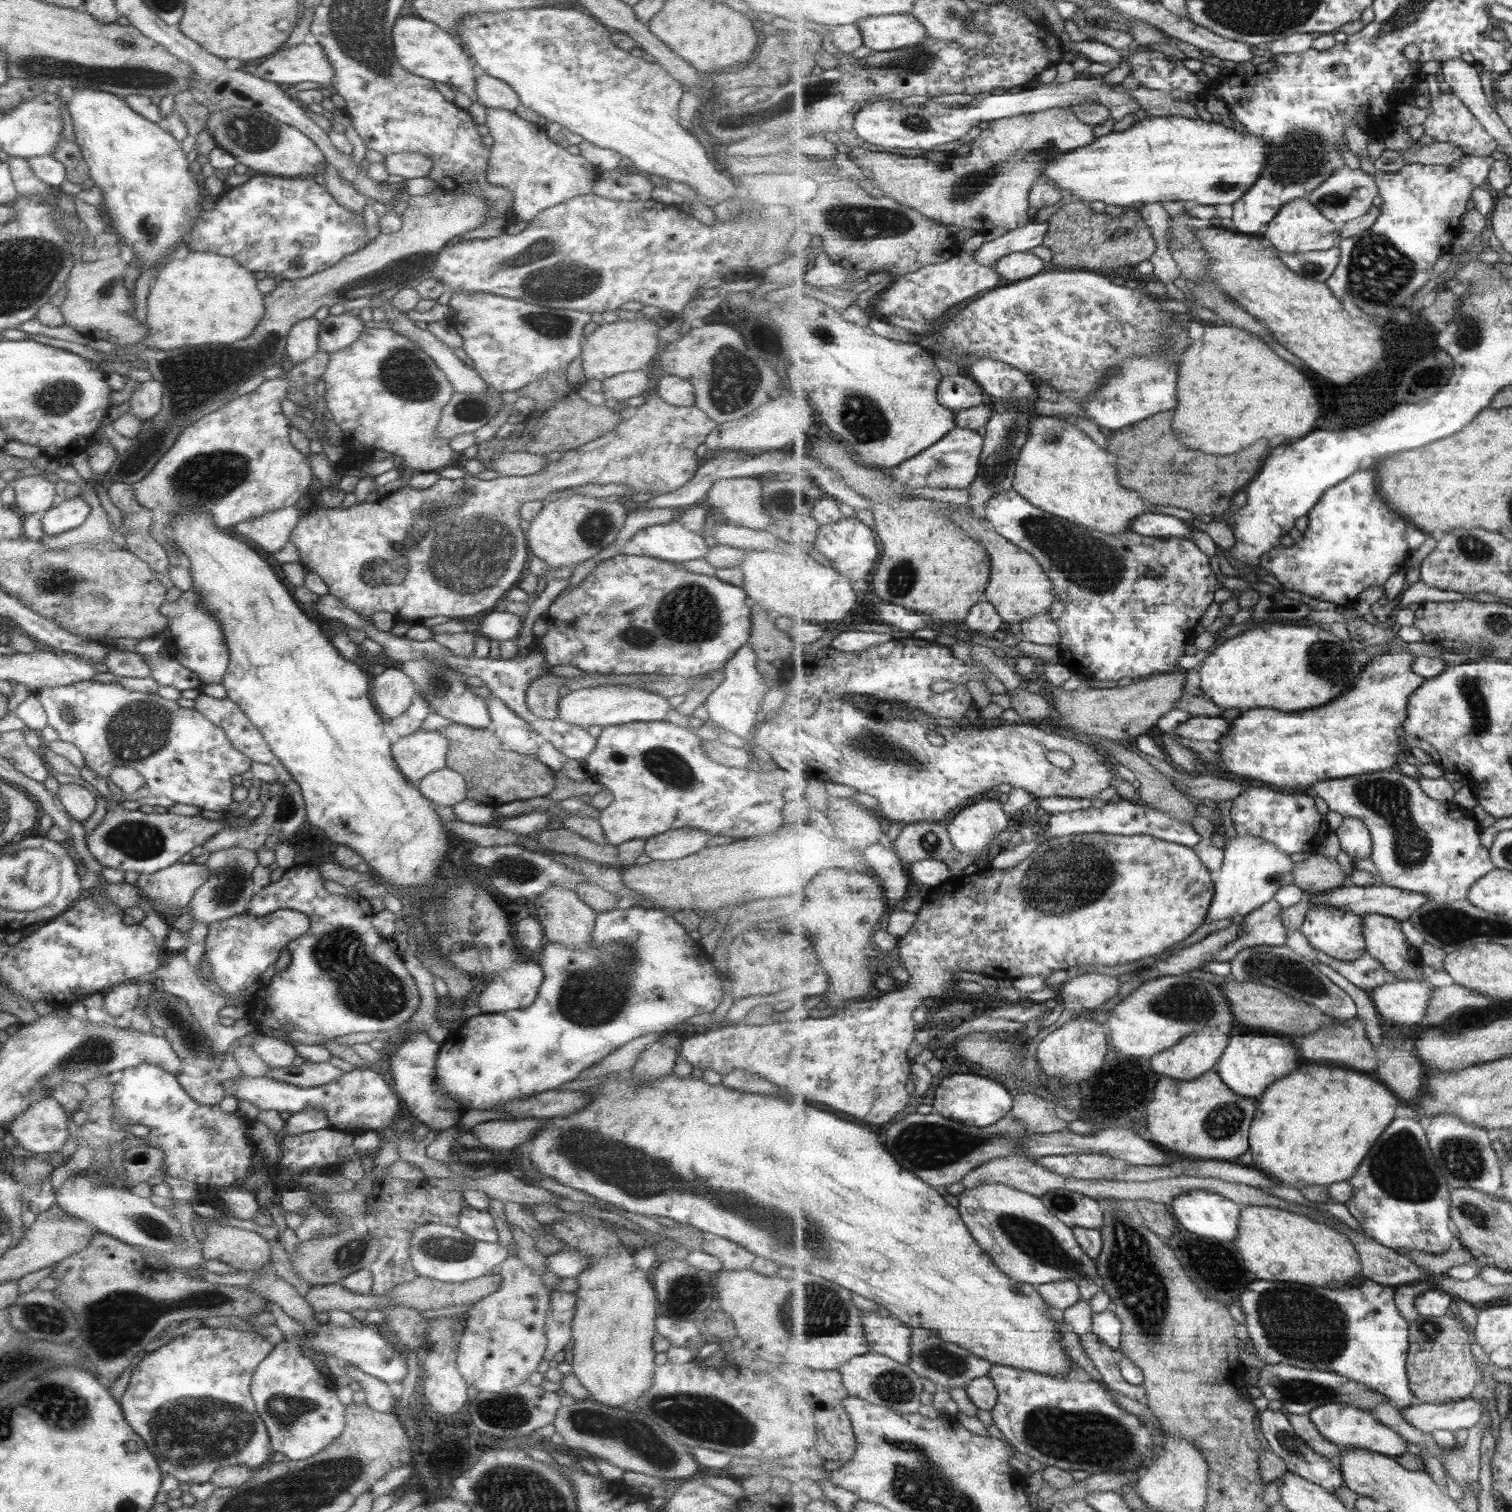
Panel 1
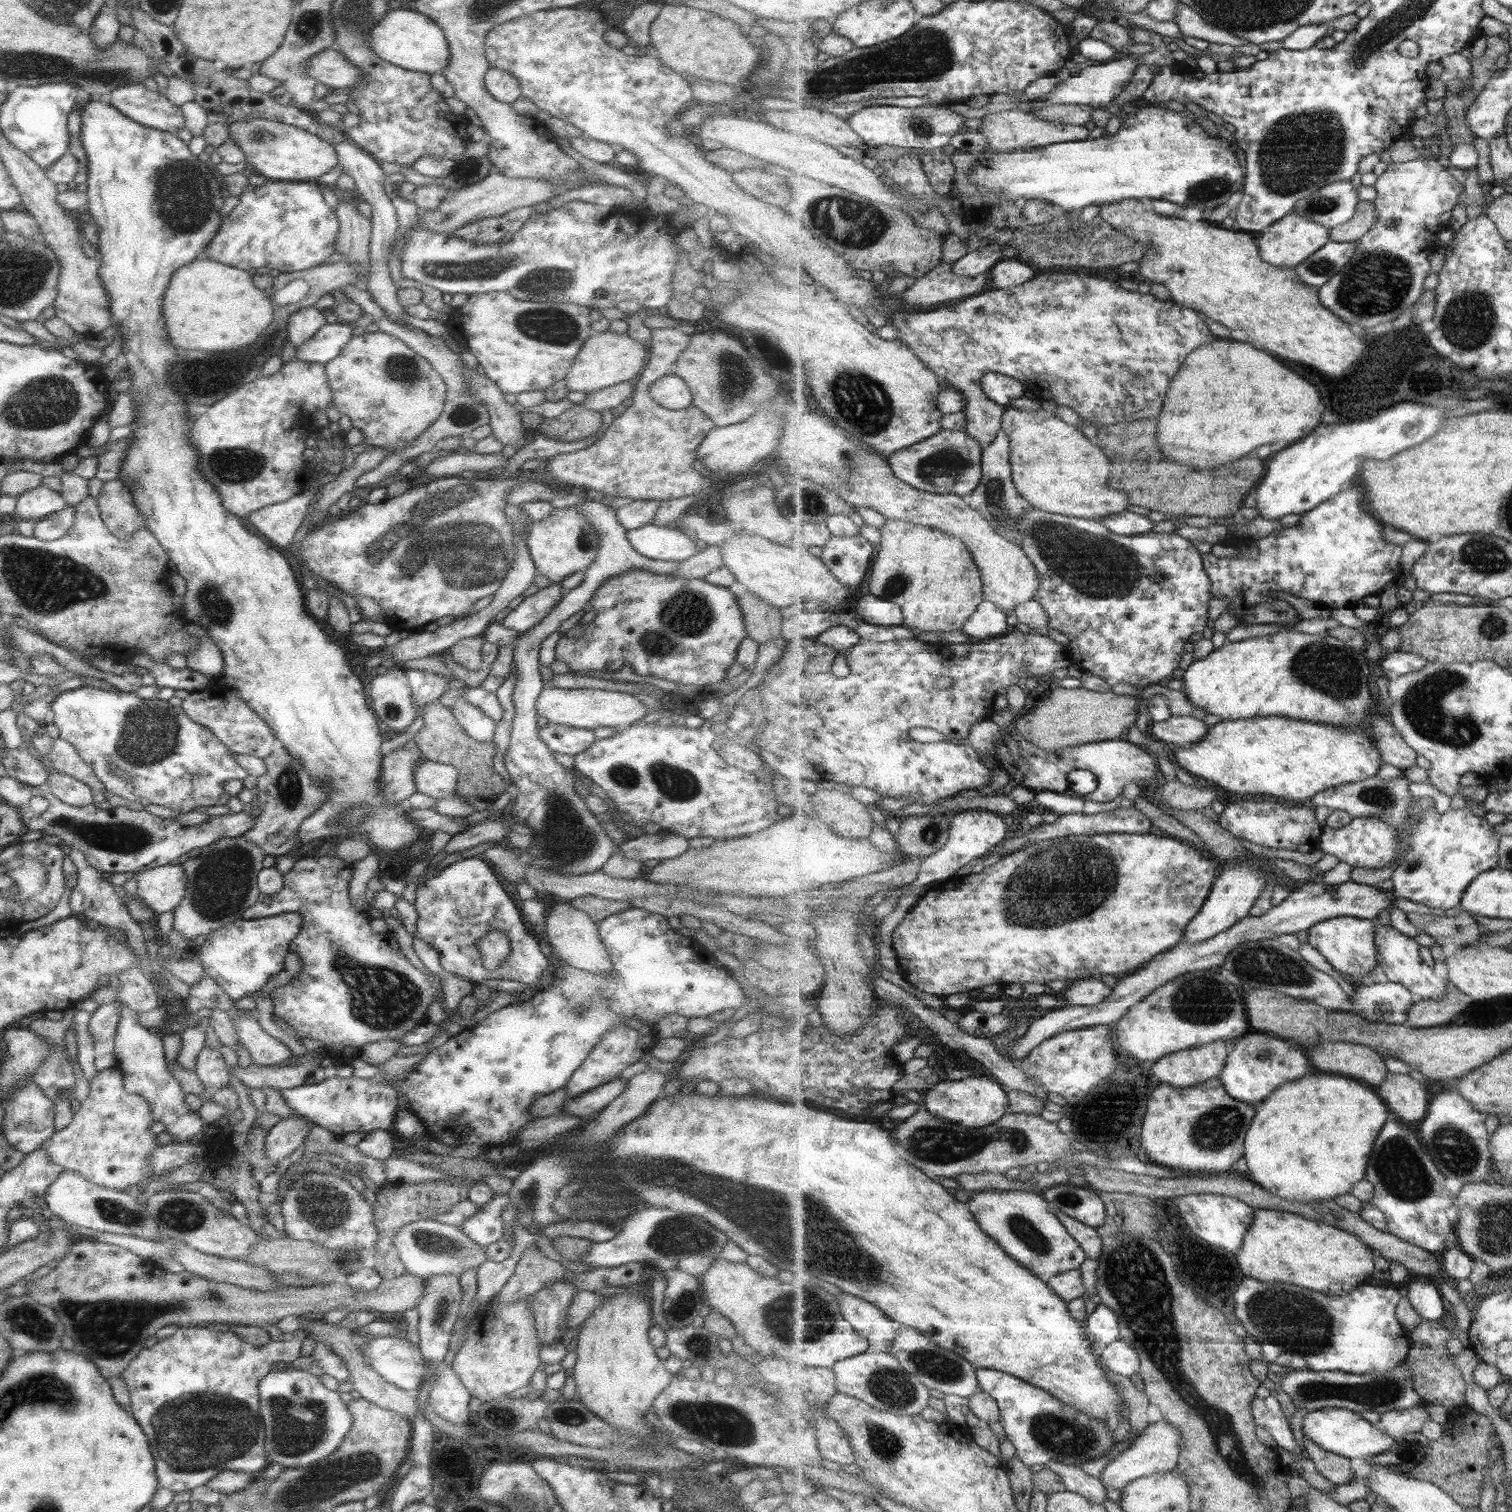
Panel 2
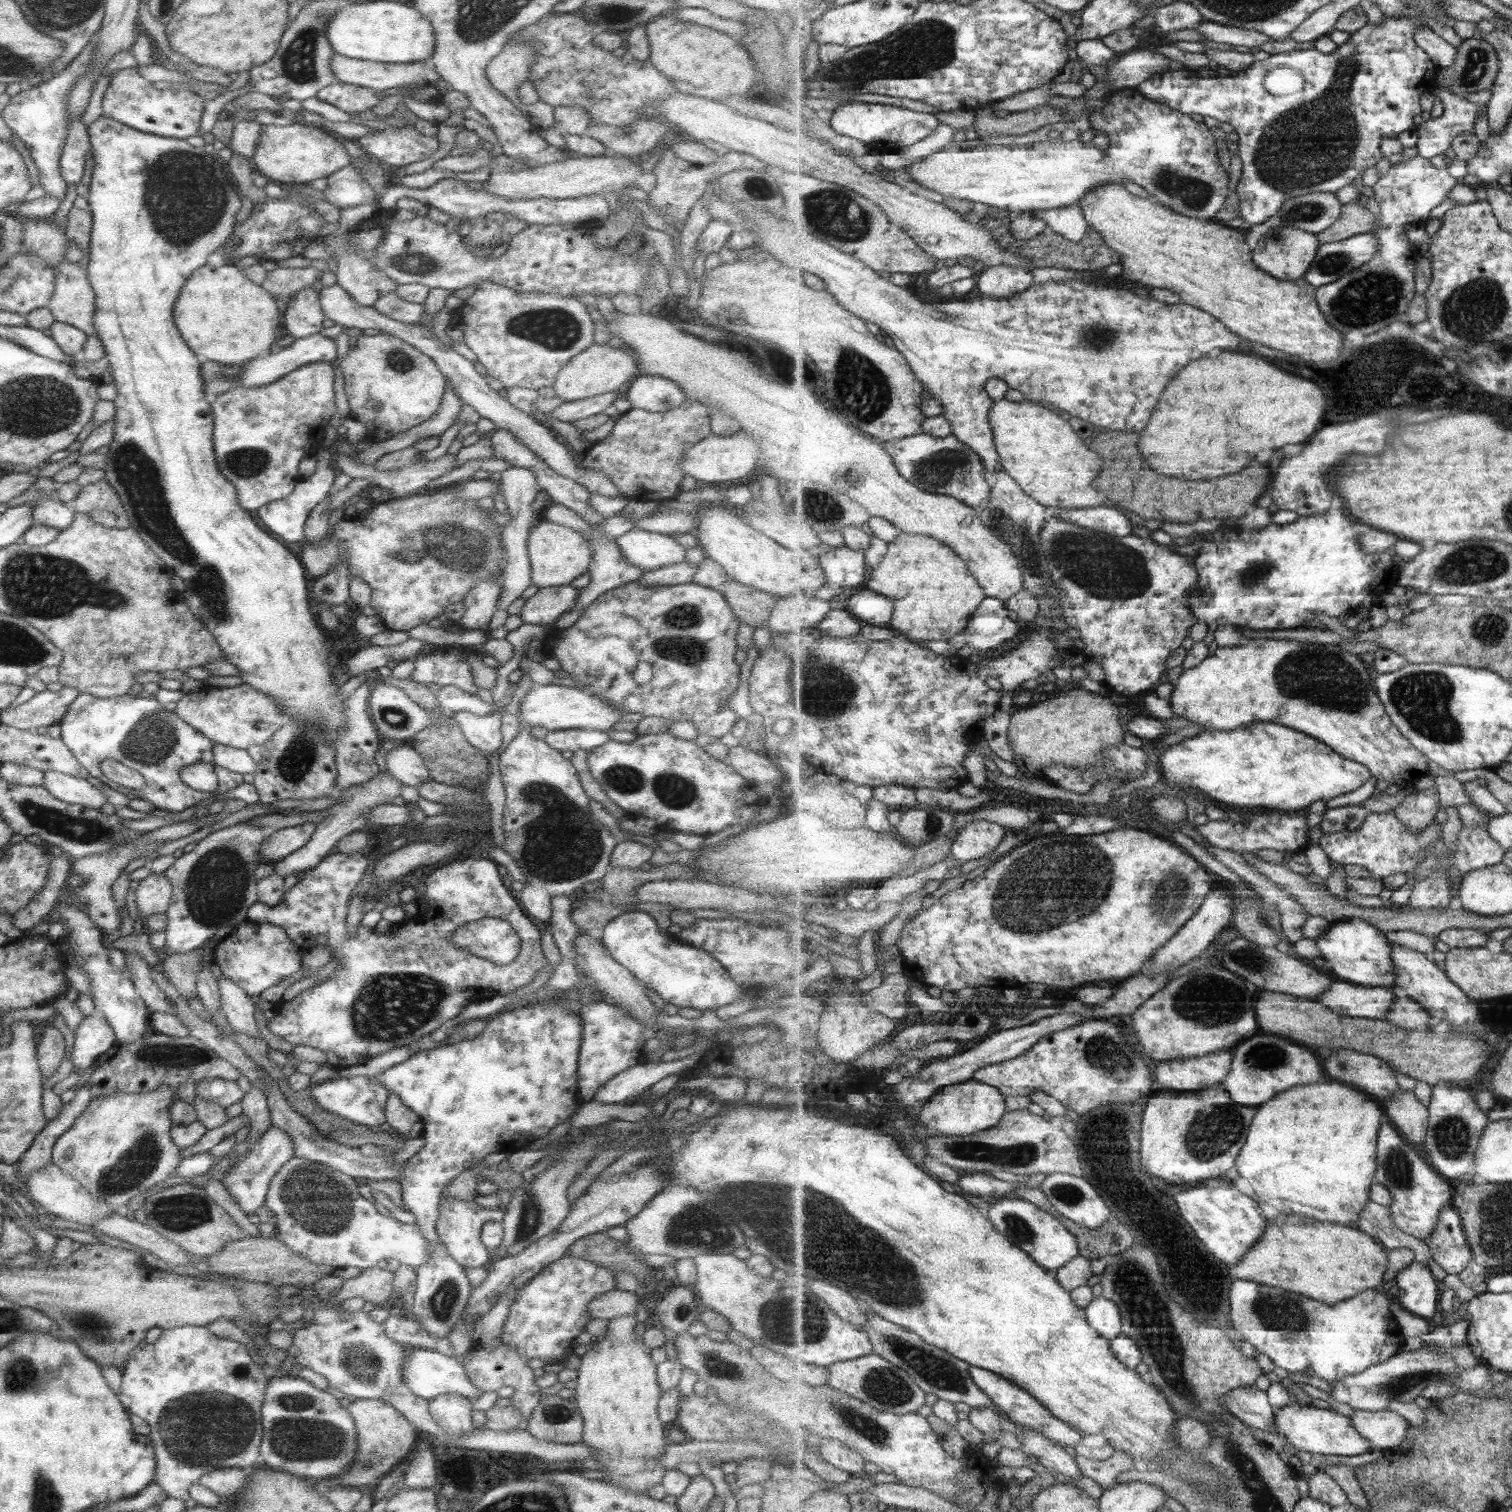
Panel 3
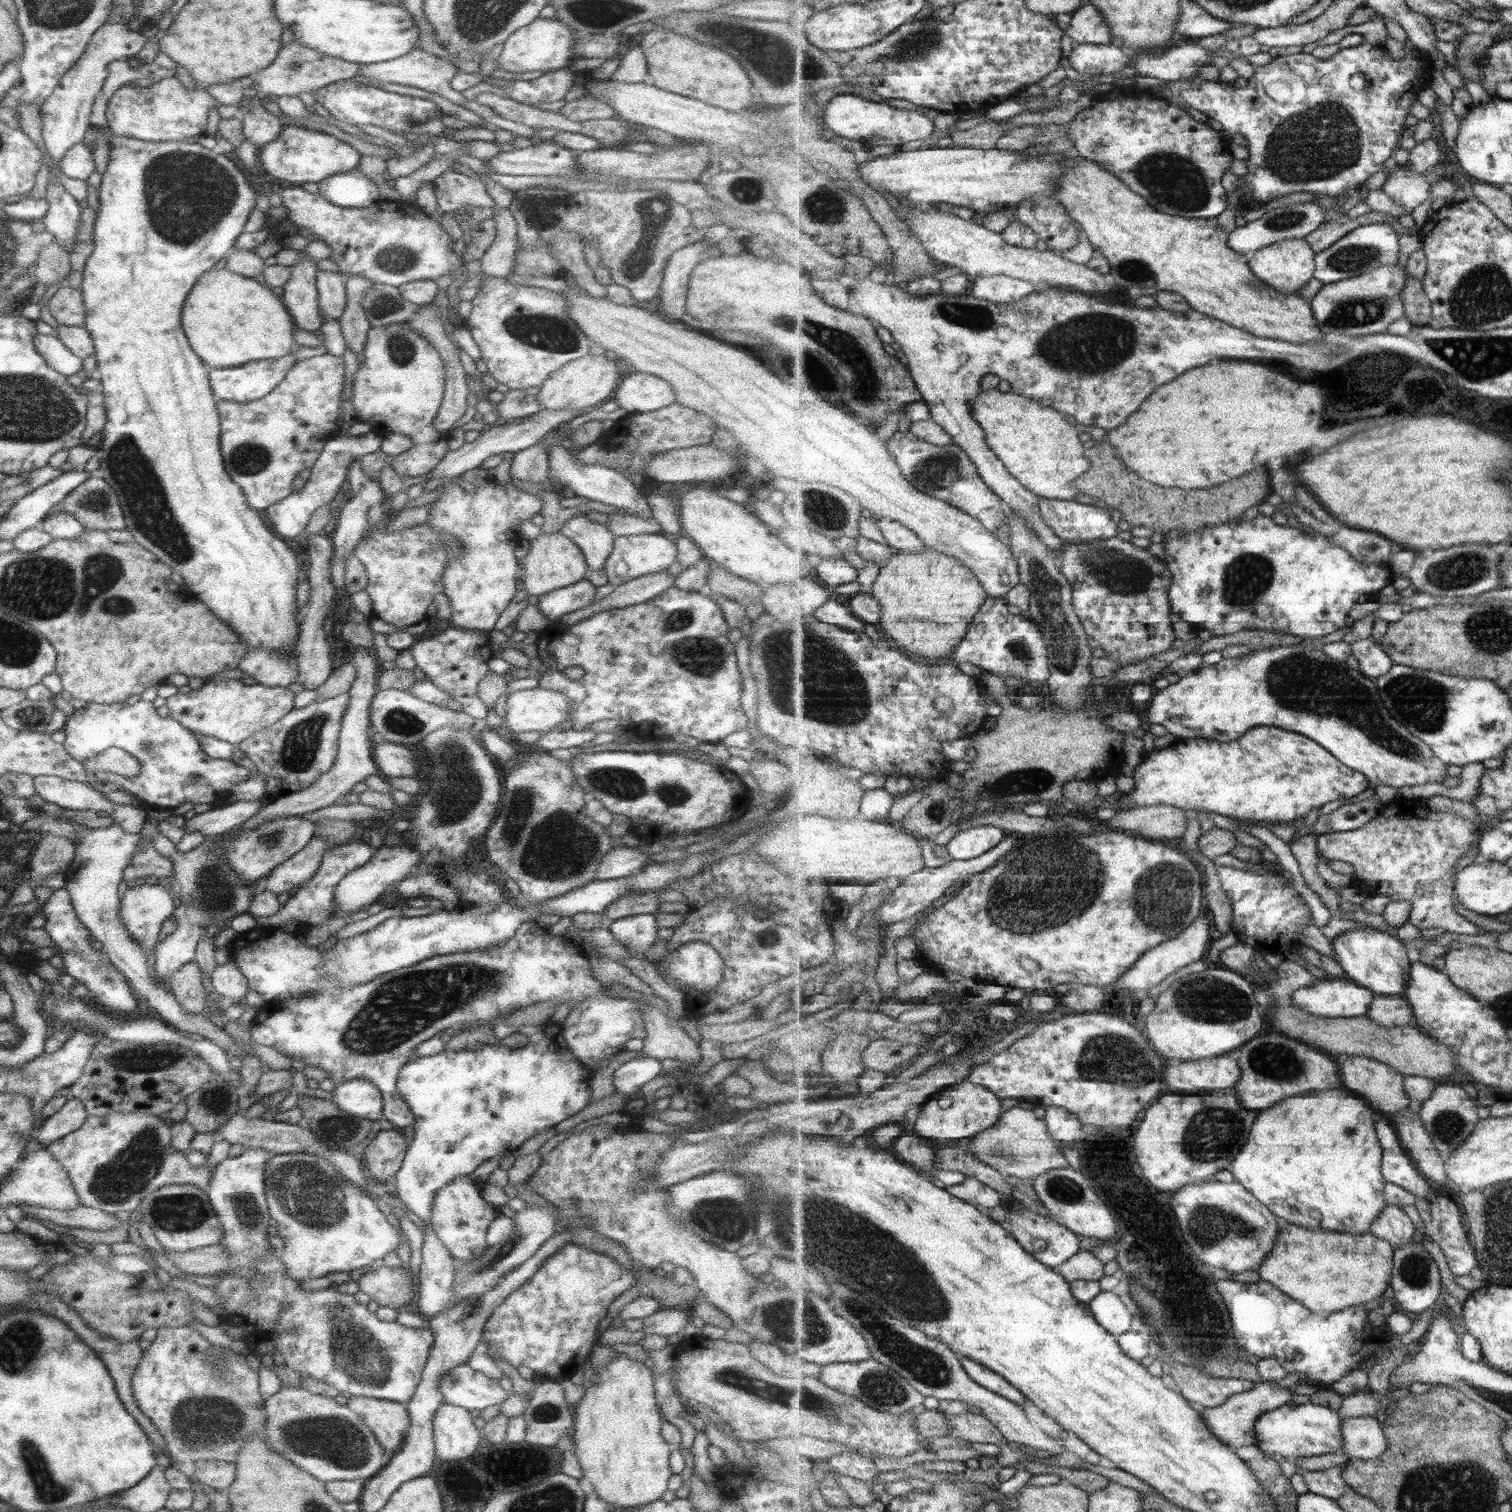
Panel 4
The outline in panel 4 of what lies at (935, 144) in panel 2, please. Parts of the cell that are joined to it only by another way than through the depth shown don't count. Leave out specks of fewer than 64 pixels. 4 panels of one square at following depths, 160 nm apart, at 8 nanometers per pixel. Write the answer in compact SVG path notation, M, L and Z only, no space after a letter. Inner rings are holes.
M841 93L829 101L825 101L824 121L826 125L841 136L871 142L873 140L880 145L899 147L909 142L911 145L915 140L926 140L935 130L935 124L929 116L919 111L899 109L889 104L875 102L869 98L863 98L855 94Z

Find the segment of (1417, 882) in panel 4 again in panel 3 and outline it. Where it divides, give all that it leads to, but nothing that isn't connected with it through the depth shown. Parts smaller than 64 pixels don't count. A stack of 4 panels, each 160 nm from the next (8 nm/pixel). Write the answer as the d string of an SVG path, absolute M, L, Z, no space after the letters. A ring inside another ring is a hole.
M1392 811L1384 813L1371 812L1367 821L1357 830L1344 832L1325 833L1319 845L1325 849L1329 859L1335 863L1344 865L1359 865L1369 871L1372 879L1387 878L1393 874L1406 873L1413 878L1415 870L1419 868L1419 853L1421 849L1433 845L1441 840L1441 826L1431 824L1419 834L1413 834L1407 830L1407 826Z

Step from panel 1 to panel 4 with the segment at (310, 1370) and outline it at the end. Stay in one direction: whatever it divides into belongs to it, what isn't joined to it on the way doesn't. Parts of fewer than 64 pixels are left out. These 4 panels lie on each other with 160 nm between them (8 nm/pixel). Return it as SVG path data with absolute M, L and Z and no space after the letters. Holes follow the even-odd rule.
M280 1388L277 1393L269 1396L263 1404L264 1422L261 1426L261 1434L265 1438L265 1444L269 1450L277 1452L290 1460L299 1470L313 1475L322 1483L330 1480L357 1480L364 1481L376 1475L389 1461L389 1456L383 1454L379 1444L375 1442L375 1436L370 1428L351 1409L345 1405L339 1405L333 1397L327 1398L323 1394L312 1394L303 1388Z

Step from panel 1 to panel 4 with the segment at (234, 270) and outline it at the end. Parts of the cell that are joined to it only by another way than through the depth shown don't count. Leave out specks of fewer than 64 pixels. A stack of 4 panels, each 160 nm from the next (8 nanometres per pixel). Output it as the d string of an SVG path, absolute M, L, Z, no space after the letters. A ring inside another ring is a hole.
M211 268L195 281L184 300L180 325L191 351L211 370L281 359L293 350L295 326L280 297L252 278Z

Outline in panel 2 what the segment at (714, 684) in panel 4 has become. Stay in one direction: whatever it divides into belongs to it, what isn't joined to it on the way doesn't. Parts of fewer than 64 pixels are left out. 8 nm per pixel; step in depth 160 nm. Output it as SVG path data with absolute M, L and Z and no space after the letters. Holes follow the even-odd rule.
M630 570L608 578L581 610L559 624L557 634L559 640L554 646L554 659L565 662L570 671L615 672L623 666L629 666L637 676L651 676L704 689L725 678L725 670L734 661L737 645L746 637L739 605L726 588L702 579L675 578L672 573L661 575L644 570ZM589 610L596 610L596 615L585 626L585 630L575 638L567 638L567 632L579 626L581 616Z

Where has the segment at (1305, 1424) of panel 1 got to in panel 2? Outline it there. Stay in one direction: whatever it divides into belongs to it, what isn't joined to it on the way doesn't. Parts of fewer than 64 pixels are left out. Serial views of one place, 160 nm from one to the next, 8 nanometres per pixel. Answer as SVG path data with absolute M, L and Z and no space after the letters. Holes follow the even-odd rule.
M1304 1434L1303 1446L1309 1454L1309 1459L1315 1464L1316 1470L1331 1483L1345 1485L1356 1480L1355 1470L1349 1458L1319 1447L1306 1434Z

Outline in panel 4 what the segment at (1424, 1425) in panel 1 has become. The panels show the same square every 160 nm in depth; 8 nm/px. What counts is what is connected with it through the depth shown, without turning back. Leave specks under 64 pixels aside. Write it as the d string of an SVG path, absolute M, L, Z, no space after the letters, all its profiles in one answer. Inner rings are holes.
M1377 1416L1346 1417L1342 1421L1345 1446L1340 1452L1350 1460L1373 1461L1389 1448L1389 1437Z

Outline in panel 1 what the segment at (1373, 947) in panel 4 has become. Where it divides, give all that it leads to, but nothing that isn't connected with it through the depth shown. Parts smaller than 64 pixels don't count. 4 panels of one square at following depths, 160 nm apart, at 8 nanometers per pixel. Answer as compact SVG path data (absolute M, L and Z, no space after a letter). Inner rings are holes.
M1313 906L1306 913L1300 931L1306 936L1313 949L1324 952L1337 960L1354 962L1367 954L1363 919L1354 912L1341 910L1336 906Z

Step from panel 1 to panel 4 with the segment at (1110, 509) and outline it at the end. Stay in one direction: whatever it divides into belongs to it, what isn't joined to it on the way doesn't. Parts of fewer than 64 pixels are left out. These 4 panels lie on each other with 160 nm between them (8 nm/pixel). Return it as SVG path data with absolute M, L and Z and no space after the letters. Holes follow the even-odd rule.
M998 389L981 391L972 400L971 413L973 413L973 419L984 428L989 448L1006 464L1010 473L1018 478L1027 490L1031 490L1040 498L1070 501L1083 494L1074 487L1074 482L1075 479L1084 475L1093 463L1085 459L1085 449L1089 444L1084 443L1081 437L1079 438L1080 427L1067 422L1063 414L1046 405L1040 405L1039 401L1020 395L1012 389L1006 392Z

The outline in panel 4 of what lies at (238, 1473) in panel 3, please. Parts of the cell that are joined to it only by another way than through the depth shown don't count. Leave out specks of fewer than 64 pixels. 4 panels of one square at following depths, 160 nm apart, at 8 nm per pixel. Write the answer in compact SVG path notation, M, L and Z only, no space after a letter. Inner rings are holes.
M198 1460L194 1462L191 1475L198 1483L225 1492L234 1477L234 1464L220 1460Z

